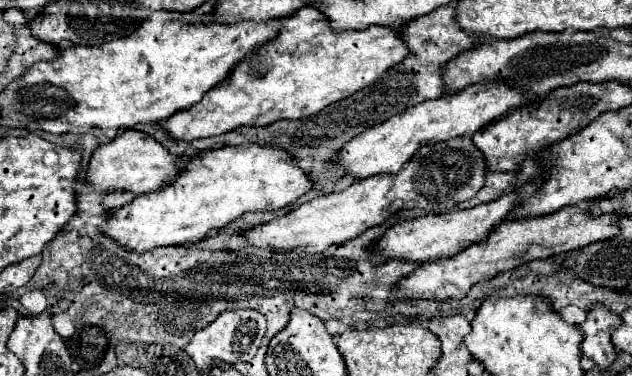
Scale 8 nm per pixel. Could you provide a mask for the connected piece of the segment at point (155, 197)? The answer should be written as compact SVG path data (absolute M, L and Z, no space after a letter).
M274 144L222 146L218 150L208 150L200 156L190 158L180 178L176 178L176 182L170 182L168 186L148 192L144 196L136 196L130 204L112 212L112 218L102 232L106 236L112 236L122 248L134 252L146 252L158 246L194 244L206 236L216 234L242 214L280 210L288 204L294 204L302 194L312 190L312 186L314 180L308 176L306 170L298 166L298 160L290 152L284 152L284 148L276 148Z

